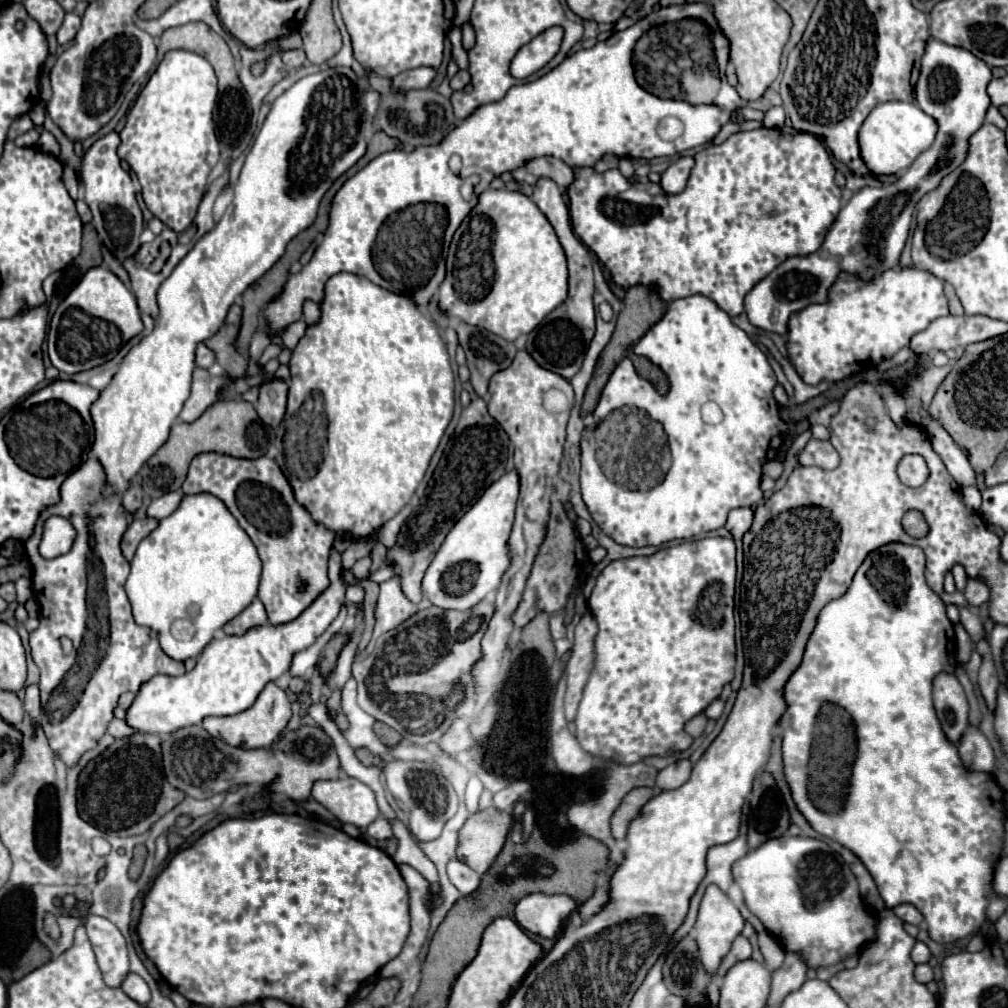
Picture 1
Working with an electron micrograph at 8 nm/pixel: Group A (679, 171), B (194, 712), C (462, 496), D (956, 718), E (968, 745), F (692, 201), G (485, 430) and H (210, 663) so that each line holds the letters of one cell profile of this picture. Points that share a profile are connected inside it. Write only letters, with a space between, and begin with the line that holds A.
A
B H
C G
D
E
F

